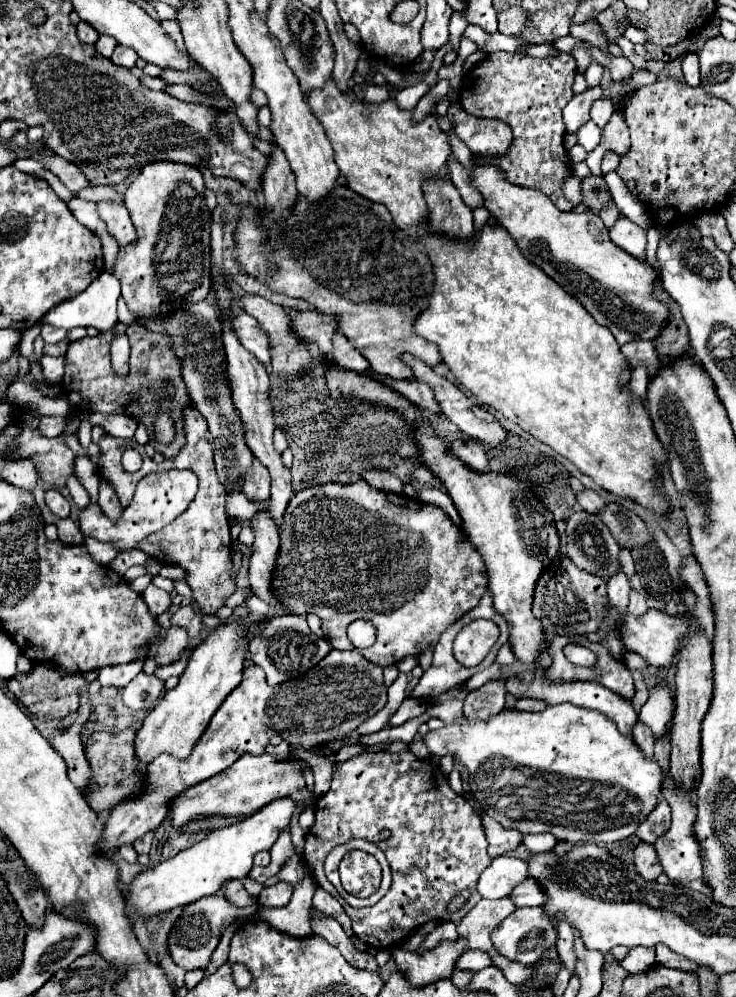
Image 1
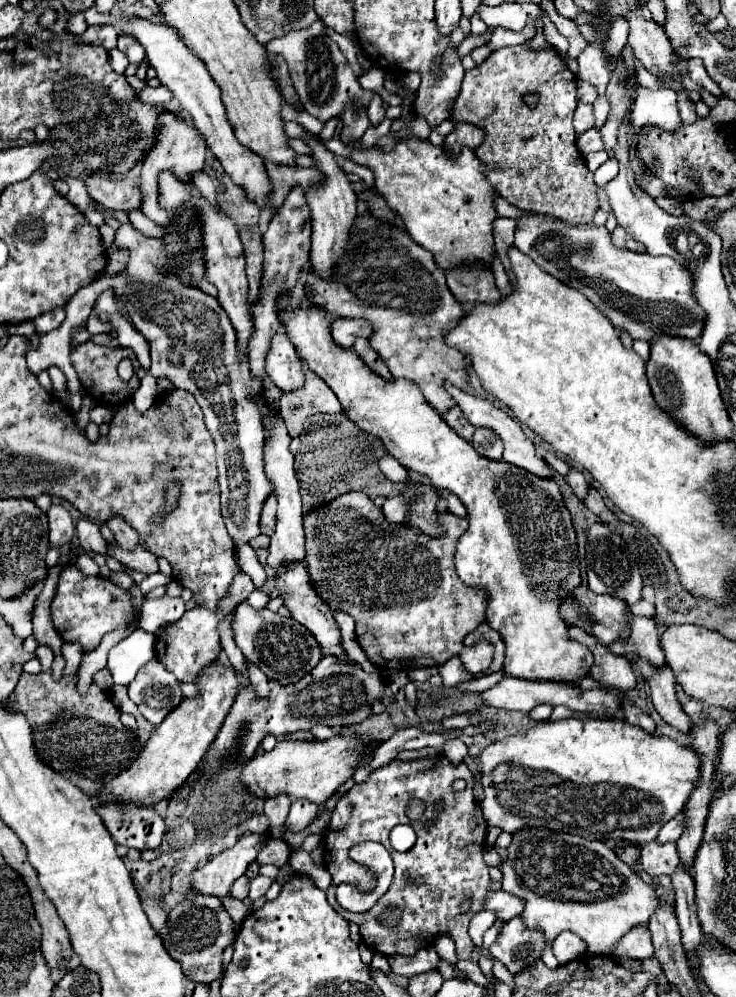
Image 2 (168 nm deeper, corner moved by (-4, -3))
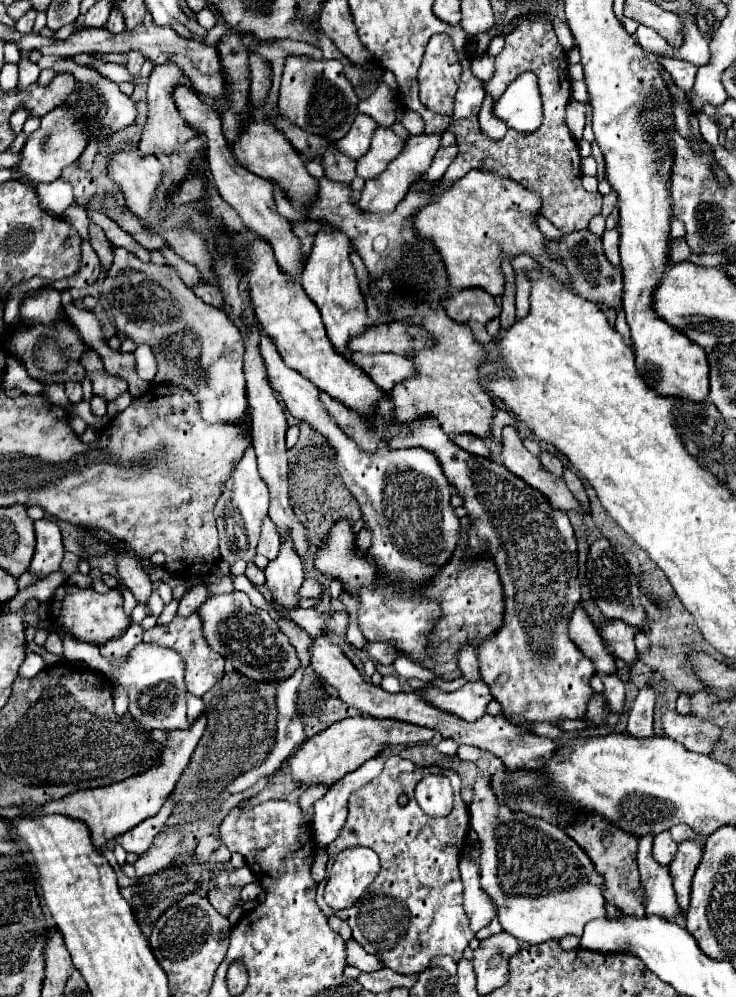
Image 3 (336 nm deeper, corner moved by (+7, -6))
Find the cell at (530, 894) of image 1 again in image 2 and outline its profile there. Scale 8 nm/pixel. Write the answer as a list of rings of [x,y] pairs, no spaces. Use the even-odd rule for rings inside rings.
[[[491,892],[487,896],[487,910],[493,910],[497,914],[497,918],[501,920],[511,920],[513,916],[521,914],[525,906],[525,900],[521,898],[515,898],[513,894],[509,892]]]

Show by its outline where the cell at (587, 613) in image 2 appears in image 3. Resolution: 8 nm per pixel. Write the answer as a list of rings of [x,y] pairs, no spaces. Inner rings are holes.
[[[608,621],[600,633],[614,657],[622,659],[626,665],[632,665],[638,659],[634,645],[634,629],[630,625],[626,625],[624,621]]]

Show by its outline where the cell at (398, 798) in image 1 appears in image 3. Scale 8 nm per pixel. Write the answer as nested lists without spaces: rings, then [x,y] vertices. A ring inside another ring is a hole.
[[[398,755],[388,757],[382,775],[352,793],[348,799],[348,821],[340,837],[326,847],[330,855],[328,865],[342,849],[356,845],[370,847],[380,857],[380,873],[368,887],[364,899],[342,911],[332,911],[326,905],[324,881],[318,883],[316,901],[320,909],[328,917],[338,915],[344,919],[352,929],[352,937],[368,953],[376,955],[384,967],[400,975],[422,973],[438,955],[452,955],[460,961],[464,949],[474,939],[462,907],[462,881],[458,873],[468,821],[468,807],[460,797],[460,777],[454,771],[442,767],[420,769]],[[428,771],[444,773],[452,781],[454,809],[448,817],[426,815],[414,799],[414,787]],[[402,793],[410,797],[406,807],[398,803]]]

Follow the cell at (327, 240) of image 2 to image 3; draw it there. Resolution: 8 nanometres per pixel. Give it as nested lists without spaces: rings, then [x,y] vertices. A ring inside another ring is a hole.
[[[324,223],[324,229],[316,235],[314,249],[306,261],[300,283],[306,291],[306,295],[320,309],[324,325],[326,325],[326,333],[328,333],[332,345],[336,347],[336,351],[340,355],[350,359],[348,341],[352,337],[358,337],[360,333],[364,333],[368,323],[366,323],[366,303],[362,299],[358,279],[356,279],[354,267],[350,263],[350,241],[340,229]]]

